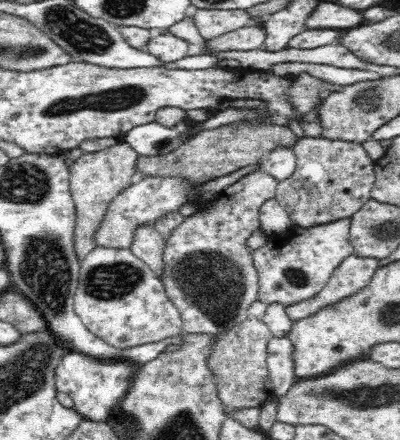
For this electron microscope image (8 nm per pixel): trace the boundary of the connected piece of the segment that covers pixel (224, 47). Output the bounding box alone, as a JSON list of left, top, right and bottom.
[207,25,266,51]

